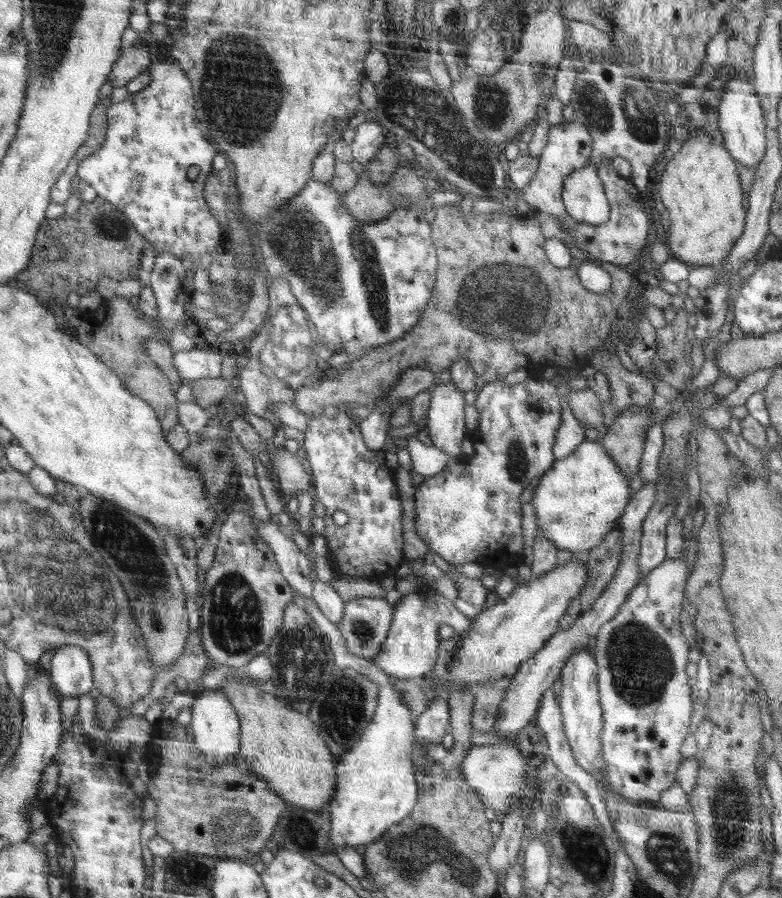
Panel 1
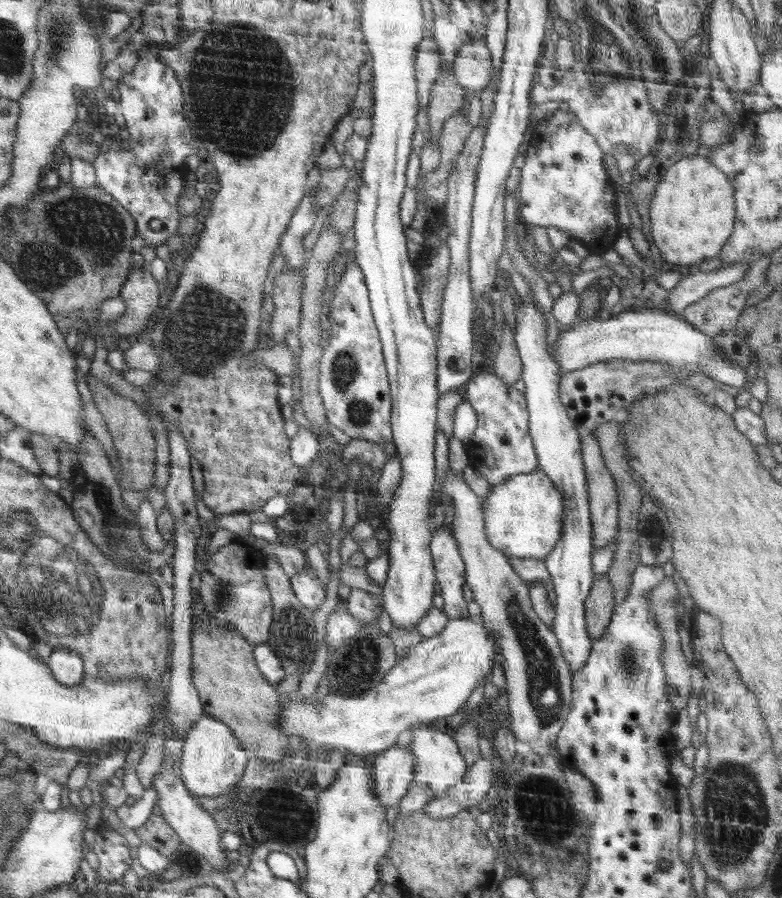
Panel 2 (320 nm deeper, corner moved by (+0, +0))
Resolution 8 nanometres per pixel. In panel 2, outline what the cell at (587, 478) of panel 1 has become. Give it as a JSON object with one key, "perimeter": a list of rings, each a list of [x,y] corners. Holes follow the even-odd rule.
{"perimeter":[[[543,470],[532,471],[528,474],[512,476],[502,485],[491,485],[486,497],[482,498],[483,514],[486,517],[486,535],[496,550],[502,551],[504,555],[518,556],[518,558],[543,559],[555,550],[556,544],[560,542],[564,530],[564,510],[566,501],[564,494],[555,486],[550,475],[544,474]]]}

